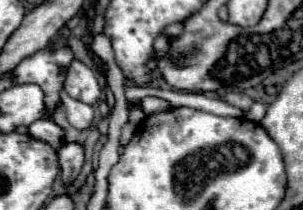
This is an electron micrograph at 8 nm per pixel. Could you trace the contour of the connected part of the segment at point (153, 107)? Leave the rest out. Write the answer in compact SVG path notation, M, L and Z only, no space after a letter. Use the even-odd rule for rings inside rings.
M145 96L137 102L141 106L141 110L145 112L145 116L151 116L151 114L157 114L157 112L163 112L163 110L169 110L169 102L163 100L163 98L155 98L155 96Z

